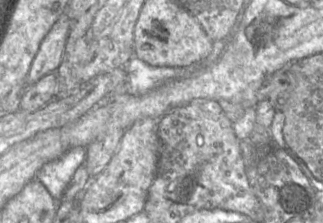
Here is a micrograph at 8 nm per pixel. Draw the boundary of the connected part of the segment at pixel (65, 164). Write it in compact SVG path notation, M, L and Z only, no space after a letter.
M74 147L60 157L44 164L37 172L39 181L59 201L77 168L84 163L85 148Z

